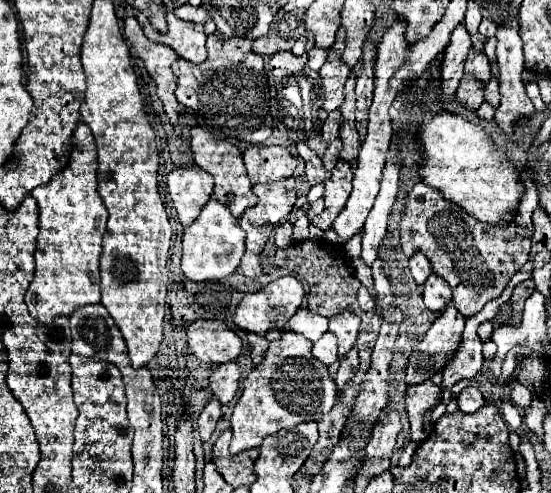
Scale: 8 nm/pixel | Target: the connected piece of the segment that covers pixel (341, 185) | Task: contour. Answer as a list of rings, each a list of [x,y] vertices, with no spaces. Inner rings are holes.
[[[338,161],[336,163],[336,169],[332,171],[332,177],[324,181],[324,187],[326,187],[326,193],[324,193],[324,201],[326,201],[326,207],[320,215],[316,215],[312,219],[312,223],[326,231],[332,227],[334,223],[334,217],[344,209],[348,197],[350,197],[350,191],[352,191],[352,167],[348,161]]]

